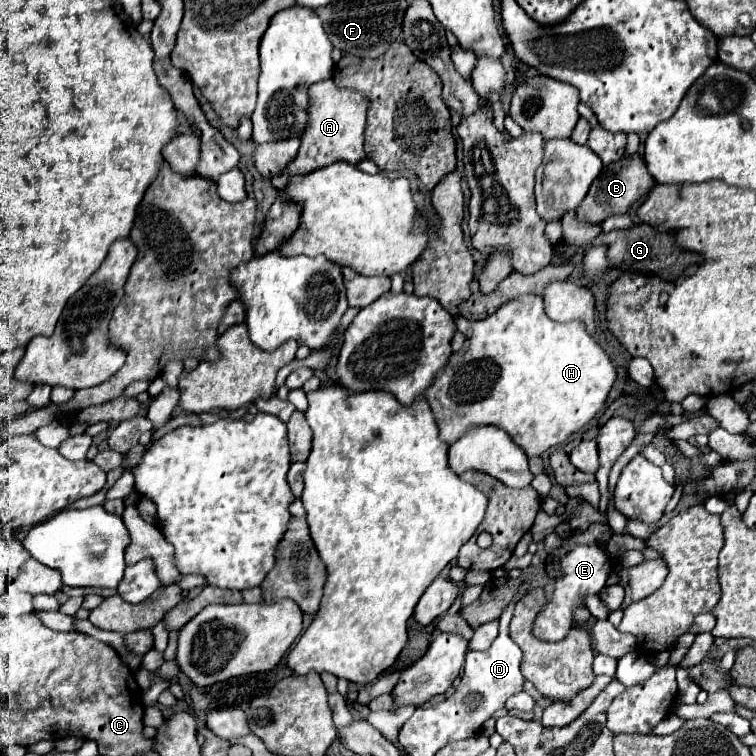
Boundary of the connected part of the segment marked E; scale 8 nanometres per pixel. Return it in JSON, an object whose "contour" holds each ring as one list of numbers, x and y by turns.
{"contour":[[578,545,562,559,562,577,554,581,554,593,548,605,538,613,534,623,534,635,544,641,562,641,572,627,572,613,578,605,584,605,584,595,598,595,606,585,606,579,612,569,612,559,598,545]]}

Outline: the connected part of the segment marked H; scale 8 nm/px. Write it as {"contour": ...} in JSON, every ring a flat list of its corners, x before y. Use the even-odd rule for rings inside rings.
{"contour":[[538,295,516,297,482,321,456,317,456,325,466,341,458,353,450,355,444,371,438,373,436,381,426,389,426,399,440,427,440,439,446,445,452,445,472,427,496,425,504,429,528,457,540,457,546,449,564,443,574,431,582,429,604,407,616,381,612,361,586,331,584,323,554,323,544,313,544,303]]}

